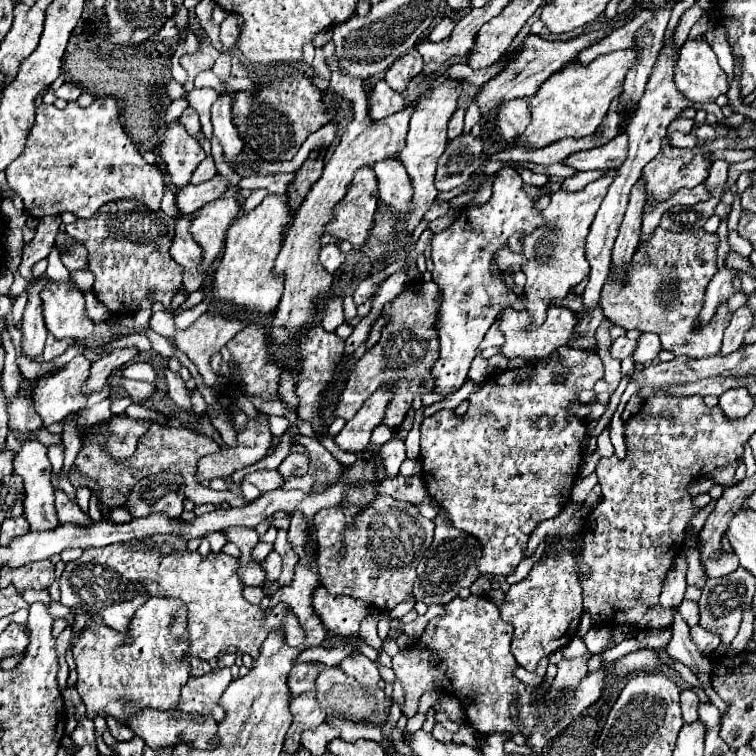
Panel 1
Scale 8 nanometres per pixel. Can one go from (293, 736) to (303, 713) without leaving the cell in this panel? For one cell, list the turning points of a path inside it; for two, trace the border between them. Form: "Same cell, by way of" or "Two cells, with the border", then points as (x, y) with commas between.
Same cell, by way of (300, 726)

